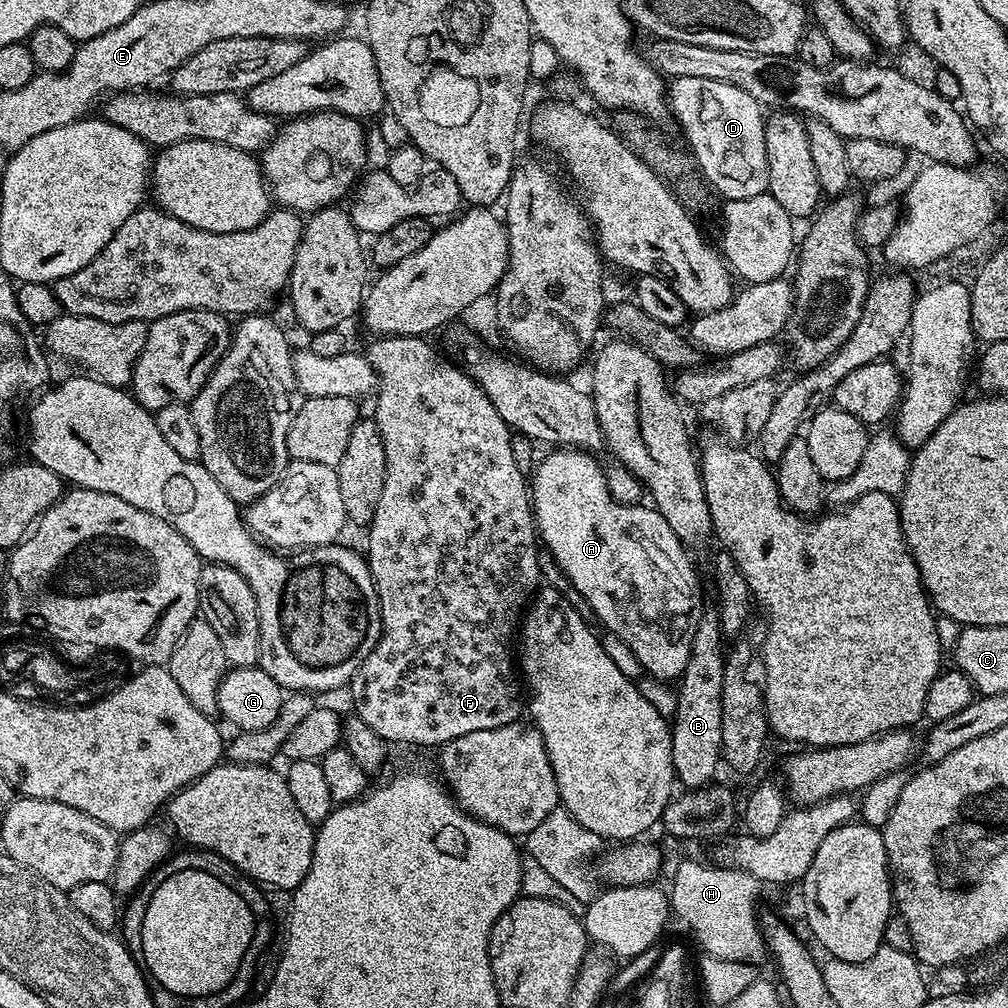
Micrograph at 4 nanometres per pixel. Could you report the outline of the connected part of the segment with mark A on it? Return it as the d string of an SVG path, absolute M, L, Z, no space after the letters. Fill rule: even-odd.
M557 447L549 452L552 453L537 466L536 477L530 480L532 515L539 543L552 551L573 590L592 607L593 614L605 624L603 627L618 634L638 654L645 673L656 680L675 681L686 670L702 611L700 584L688 561L689 553L655 507L643 508L640 502L620 504L611 496L605 469L591 451Z

